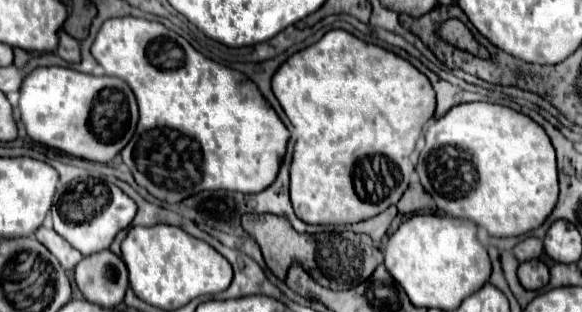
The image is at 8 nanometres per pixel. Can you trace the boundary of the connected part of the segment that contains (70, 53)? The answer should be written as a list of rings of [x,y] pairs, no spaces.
[[[58,31],[58,39],[60,39],[60,43],[58,43],[56,53],[68,63],[78,63],[80,61],[80,45],[78,45],[78,41],[72,39],[64,31]]]

